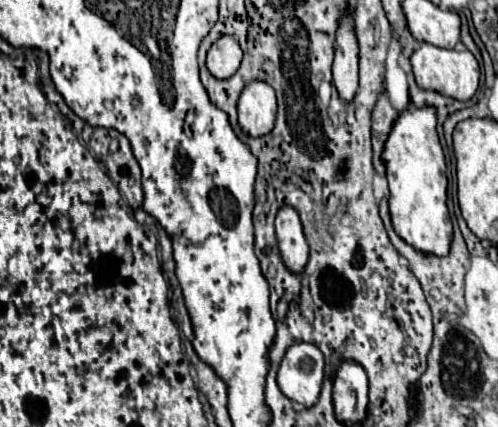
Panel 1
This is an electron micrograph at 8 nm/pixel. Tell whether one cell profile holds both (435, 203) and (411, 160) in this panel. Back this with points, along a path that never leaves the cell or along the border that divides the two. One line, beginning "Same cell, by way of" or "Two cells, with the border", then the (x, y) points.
Same cell, by way of (417, 183)

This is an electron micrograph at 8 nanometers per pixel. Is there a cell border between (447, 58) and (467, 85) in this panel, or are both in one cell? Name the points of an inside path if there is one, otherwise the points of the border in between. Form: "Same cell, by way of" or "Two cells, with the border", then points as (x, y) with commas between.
Same cell, by way of (460, 70)

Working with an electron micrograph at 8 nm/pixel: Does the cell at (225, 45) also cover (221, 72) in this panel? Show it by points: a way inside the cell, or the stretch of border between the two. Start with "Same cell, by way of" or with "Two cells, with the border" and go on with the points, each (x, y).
Same cell, by way of (227, 59)

